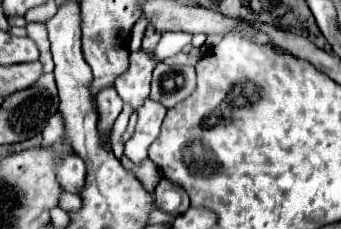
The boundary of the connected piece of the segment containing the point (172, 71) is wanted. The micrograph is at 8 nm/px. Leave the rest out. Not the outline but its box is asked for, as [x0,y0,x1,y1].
[150,62,196,108]

